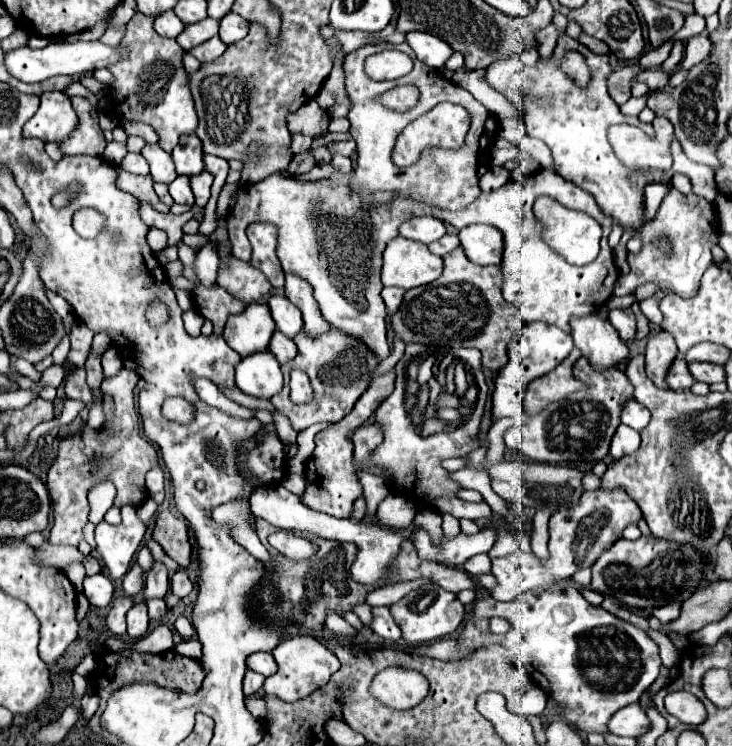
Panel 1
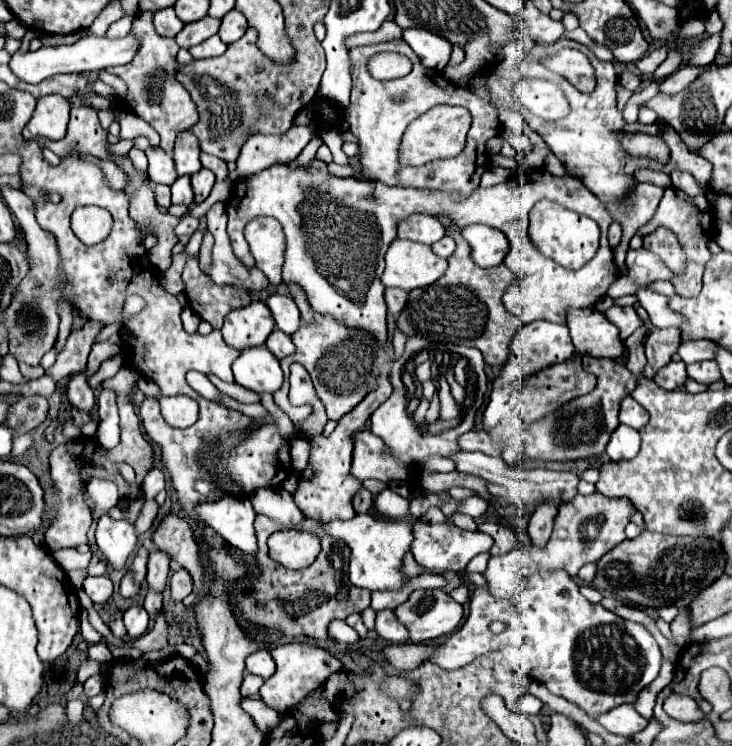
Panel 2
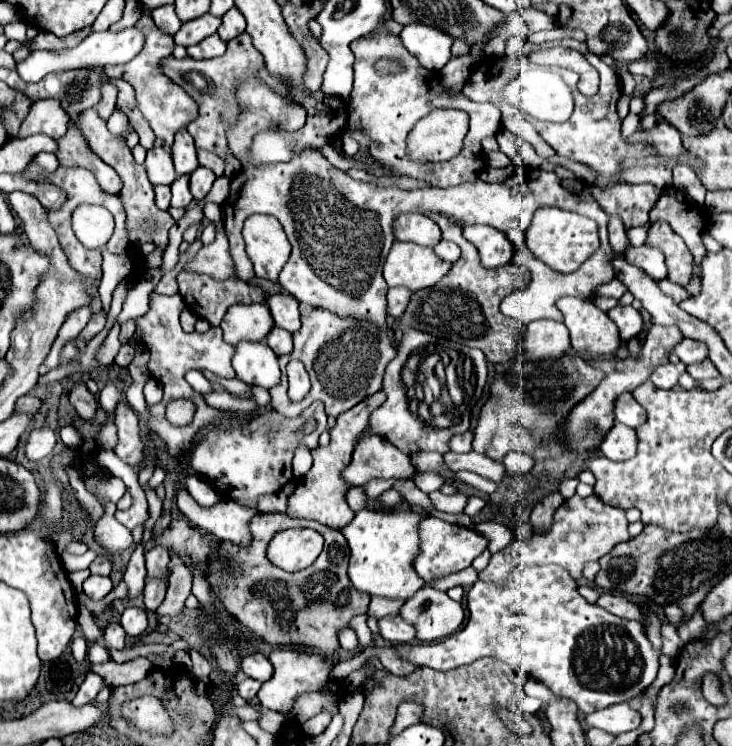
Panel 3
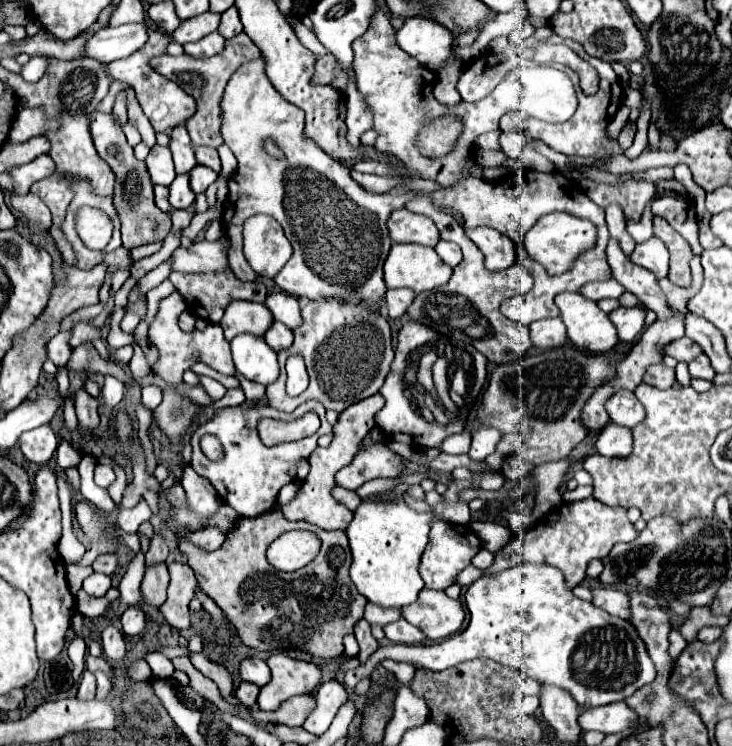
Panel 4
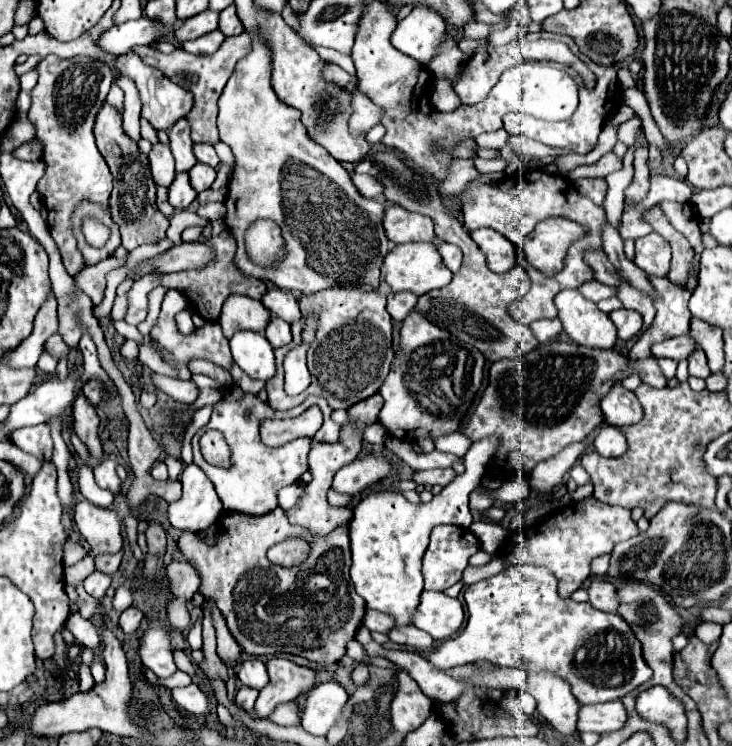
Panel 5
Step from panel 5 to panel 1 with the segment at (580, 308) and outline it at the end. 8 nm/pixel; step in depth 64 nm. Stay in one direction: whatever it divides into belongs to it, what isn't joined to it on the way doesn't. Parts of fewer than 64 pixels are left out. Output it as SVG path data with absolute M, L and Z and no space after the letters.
M596 314L572 318L572 338L574 346L582 352L584 358L592 360L592 368L598 372L618 366L630 354L626 342L616 336L616 328Z

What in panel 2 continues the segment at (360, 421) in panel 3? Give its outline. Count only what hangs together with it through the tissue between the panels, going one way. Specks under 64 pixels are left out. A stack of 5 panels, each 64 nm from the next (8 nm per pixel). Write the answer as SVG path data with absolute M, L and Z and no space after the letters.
M382 374L378 380L378 388L372 390L352 412L340 418L338 426L330 436L316 436L316 440L310 442L310 464L312 464L312 476L310 484L300 484L300 488L294 494L296 504L300 510L314 520L350 520L356 512L352 508L352 498L354 494L362 488L362 482L356 480L350 472L350 462L352 462L352 448L354 448L354 434L364 430L368 424L368 418L372 412L392 394L392 384L388 380L388 374Z

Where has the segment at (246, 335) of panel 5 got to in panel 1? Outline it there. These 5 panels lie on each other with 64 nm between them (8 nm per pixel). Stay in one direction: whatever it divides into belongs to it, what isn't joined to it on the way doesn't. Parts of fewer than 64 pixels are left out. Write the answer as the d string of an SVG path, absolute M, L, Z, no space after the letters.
M270 352L246 356L236 366L236 386L254 398L270 400L282 388L282 370Z

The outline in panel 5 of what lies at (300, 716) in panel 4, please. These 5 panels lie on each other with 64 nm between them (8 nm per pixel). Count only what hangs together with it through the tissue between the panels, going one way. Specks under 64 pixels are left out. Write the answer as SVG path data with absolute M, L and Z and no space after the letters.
M292 700L288 704L280 704L270 720L276 722L276 724L280 724L280 726L300 724L300 706L298 706L298 702Z

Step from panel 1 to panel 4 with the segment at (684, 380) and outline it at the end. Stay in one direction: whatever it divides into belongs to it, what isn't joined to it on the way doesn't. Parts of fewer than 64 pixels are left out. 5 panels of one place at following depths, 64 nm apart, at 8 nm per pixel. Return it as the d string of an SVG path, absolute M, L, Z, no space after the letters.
M654 364L648 368L646 376L644 376L644 382L660 388L660 390L666 390L666 388L672 388L676 384L676 376L674 376L674 368L668 368L664 364Z

